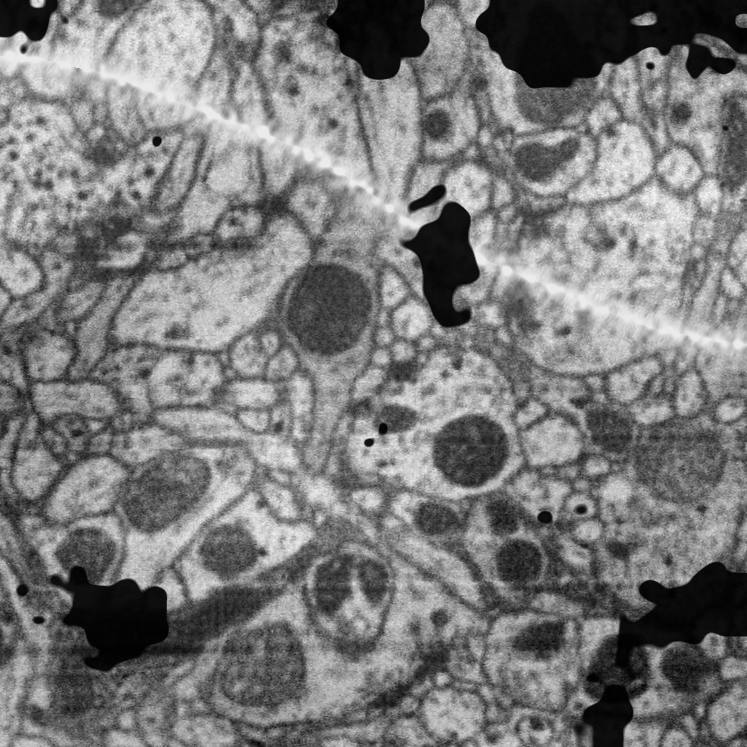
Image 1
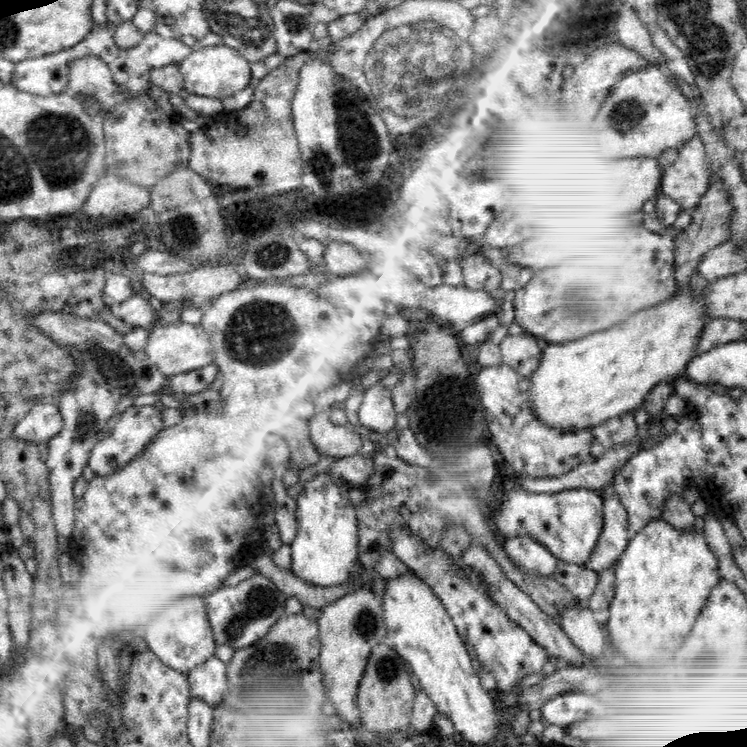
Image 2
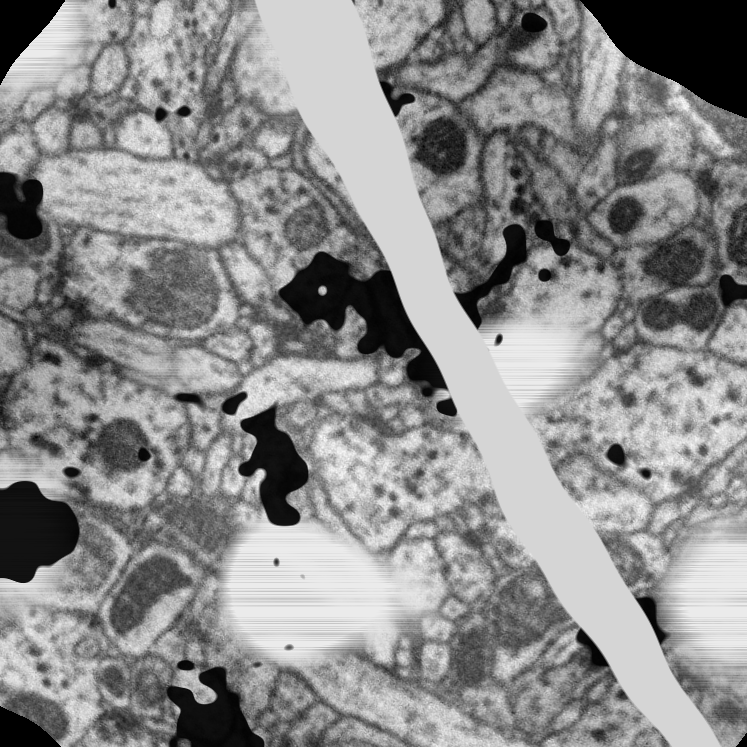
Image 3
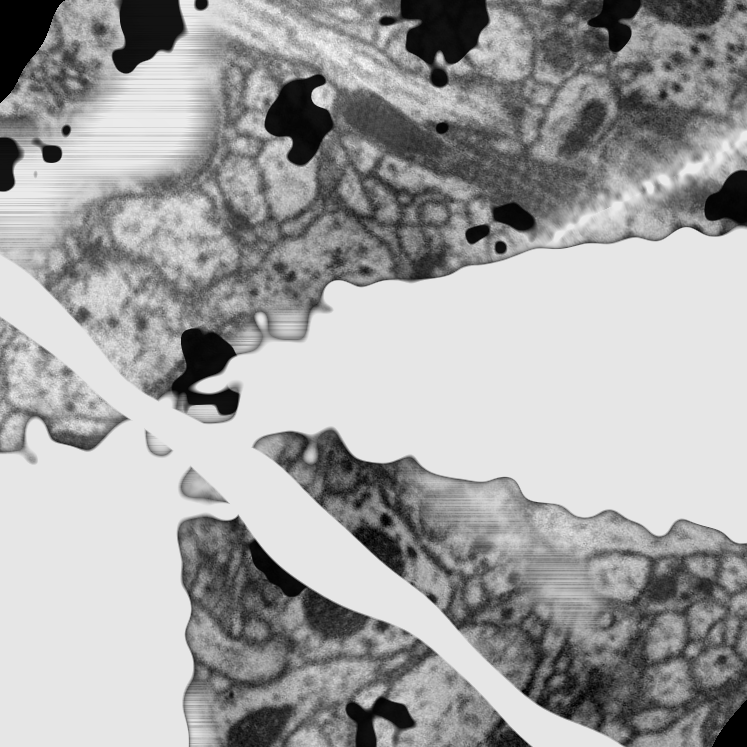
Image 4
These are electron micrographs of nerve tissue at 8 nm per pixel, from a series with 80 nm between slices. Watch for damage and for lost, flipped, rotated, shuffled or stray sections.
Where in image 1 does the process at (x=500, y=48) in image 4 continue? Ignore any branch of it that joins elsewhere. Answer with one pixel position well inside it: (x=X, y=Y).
(x=449, y=715)

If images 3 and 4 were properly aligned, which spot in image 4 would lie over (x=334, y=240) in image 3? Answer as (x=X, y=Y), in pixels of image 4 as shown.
(x=420, y=499)

